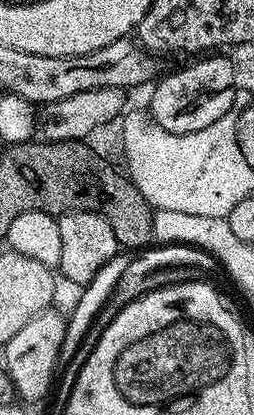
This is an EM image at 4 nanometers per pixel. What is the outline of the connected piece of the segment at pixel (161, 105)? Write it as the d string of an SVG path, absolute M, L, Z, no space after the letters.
M215 53L204 57L167 76L154 91L151 99L152 118L161 128L175 134L199 131L230 109L227 105L217 105L217 61L222 61L225 55Z

